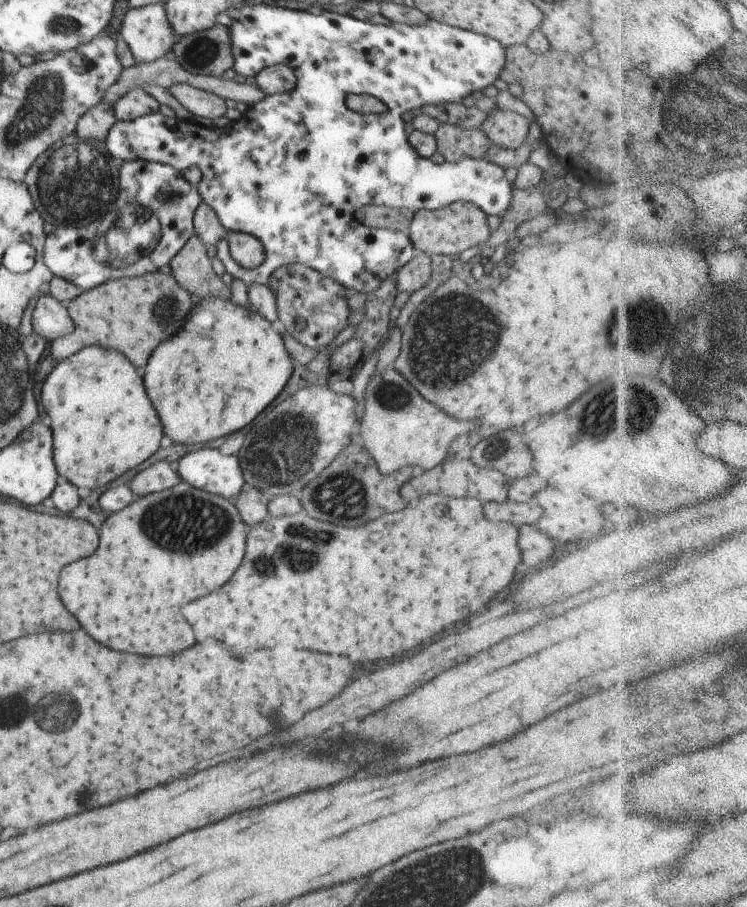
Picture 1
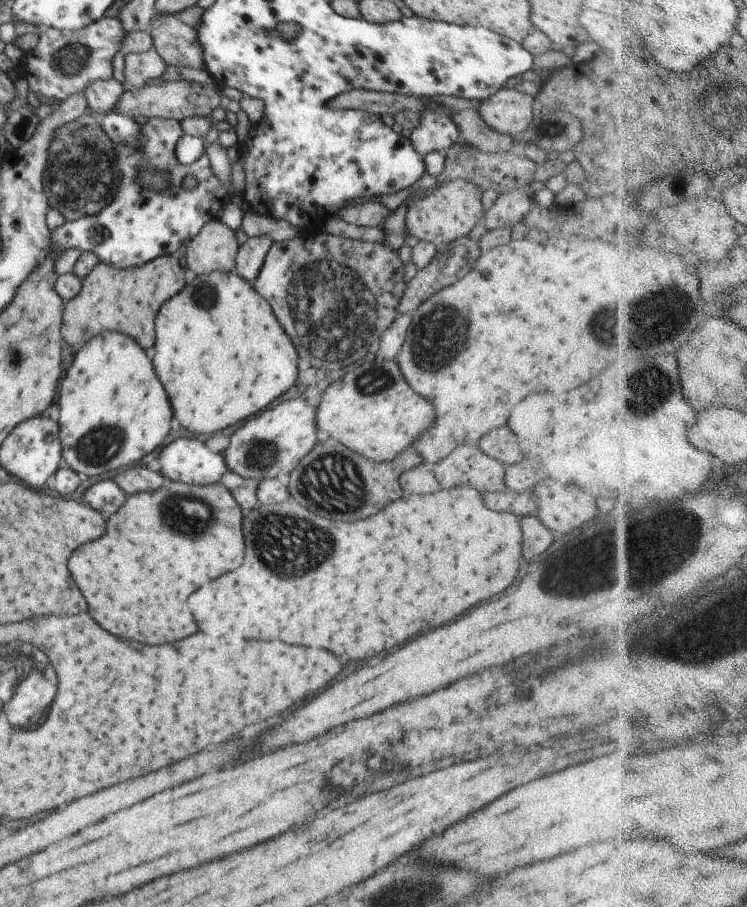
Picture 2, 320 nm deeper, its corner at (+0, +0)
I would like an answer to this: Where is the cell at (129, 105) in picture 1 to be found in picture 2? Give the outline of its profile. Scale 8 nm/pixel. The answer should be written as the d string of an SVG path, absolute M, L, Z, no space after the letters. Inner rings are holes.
M154 48L141 53L126 53L124 60L125 91L139 89L150 80L159 79L167 68L167 64Z

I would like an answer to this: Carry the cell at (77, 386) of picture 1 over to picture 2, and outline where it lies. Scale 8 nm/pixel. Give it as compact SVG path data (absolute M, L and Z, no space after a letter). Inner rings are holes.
M104 332L100 336L94 336L76 354L66 378L60 382L58 410L63 465L86 476L102 476L110 470L114 472L154 452L170 434L172 422L172 406L154 372L152 360L130 336L124 336L120 332Z

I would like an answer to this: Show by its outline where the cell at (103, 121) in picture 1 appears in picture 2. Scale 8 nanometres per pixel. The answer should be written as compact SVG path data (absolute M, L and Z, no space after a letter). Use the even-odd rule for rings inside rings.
M95 79L85 88L88 108L99 119L112 113L115 104L124 97L123 84L115 79Z

